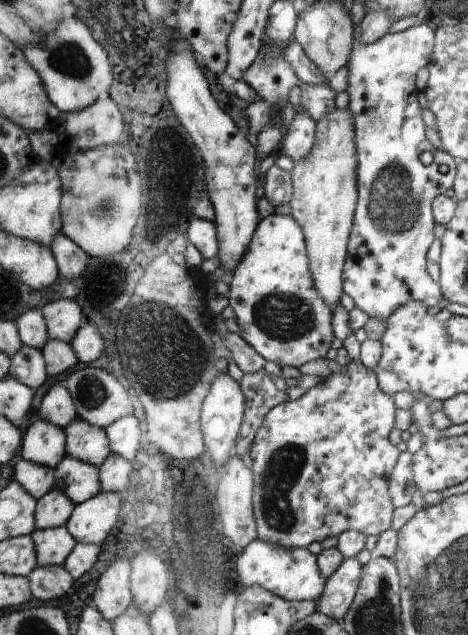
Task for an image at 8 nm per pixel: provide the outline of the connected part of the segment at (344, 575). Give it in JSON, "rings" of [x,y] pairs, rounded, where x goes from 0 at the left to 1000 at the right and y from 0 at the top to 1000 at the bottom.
{"rings":[[[763,877],[733,880],[720,899],[699,912],[692,937],[679,946],[682,962],[707,975],[733,975],[754,950],[769,909],[771,888]]]}

